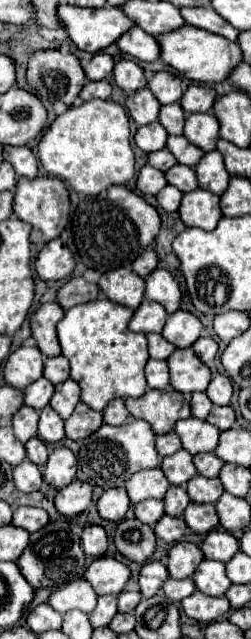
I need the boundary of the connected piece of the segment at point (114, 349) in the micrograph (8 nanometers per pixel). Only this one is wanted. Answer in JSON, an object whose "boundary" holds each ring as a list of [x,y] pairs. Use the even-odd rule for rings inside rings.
{"boundary":[[[92,300],[72,306],[58,322],[58,340],[62,354],[70,360],[70,378],[82,388],[82,400],[92,410],[104,410],[112,398],[140,398],[146,392],[144,366],[148,362],[146,336],[130,332],[128,322],[134,310],[112,300]]]}

